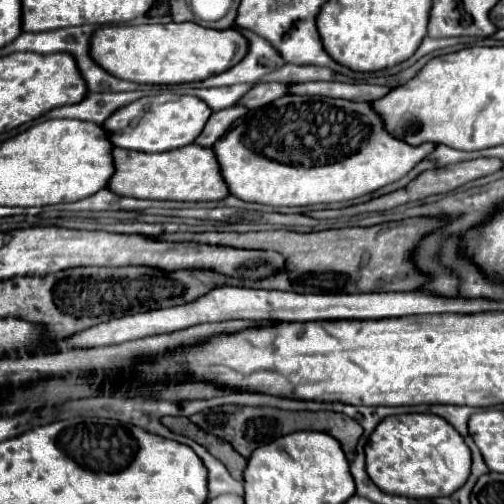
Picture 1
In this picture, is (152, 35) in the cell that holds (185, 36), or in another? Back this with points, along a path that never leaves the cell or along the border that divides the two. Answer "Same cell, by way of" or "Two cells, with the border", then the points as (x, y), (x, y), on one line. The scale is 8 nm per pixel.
Same cell, by way of (168, 39)

